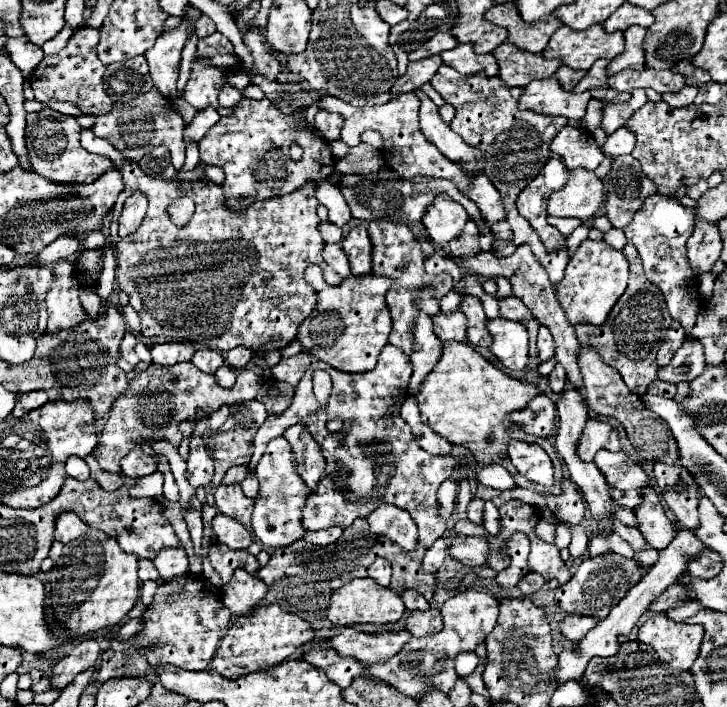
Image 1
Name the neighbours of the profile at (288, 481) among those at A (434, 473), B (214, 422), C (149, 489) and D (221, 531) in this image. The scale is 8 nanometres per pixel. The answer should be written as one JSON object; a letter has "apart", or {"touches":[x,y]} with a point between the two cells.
{"A":{"touches":[264,450]},"B":"apart","C":"apart","D":{"touches":[251,533]}}

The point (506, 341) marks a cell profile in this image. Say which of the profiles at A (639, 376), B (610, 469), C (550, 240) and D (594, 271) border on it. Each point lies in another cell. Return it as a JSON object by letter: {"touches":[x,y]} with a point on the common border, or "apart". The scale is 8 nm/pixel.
{"A":"apart","B":"apart","C":"apart","D":"apart"}

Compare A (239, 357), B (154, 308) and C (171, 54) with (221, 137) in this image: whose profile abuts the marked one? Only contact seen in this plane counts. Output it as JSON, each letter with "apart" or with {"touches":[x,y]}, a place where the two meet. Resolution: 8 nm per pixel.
{"A":"apart","B":{"touches":[282,194]},"C":"apart"}

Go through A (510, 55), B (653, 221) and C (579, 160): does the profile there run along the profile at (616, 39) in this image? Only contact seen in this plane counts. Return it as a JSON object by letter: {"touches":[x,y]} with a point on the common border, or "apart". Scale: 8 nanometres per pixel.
{"A":{"touches":[552,58]},"B":"apart","C":"apart"}

